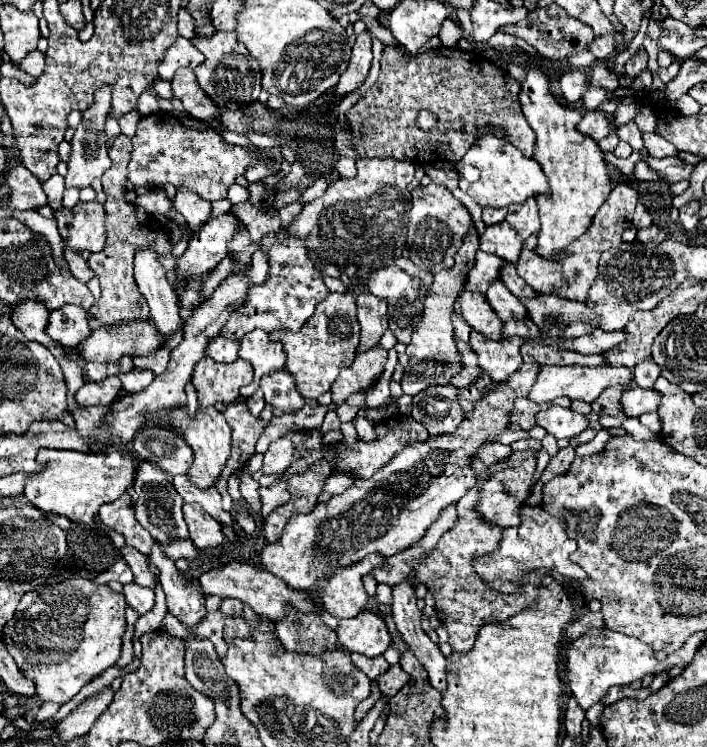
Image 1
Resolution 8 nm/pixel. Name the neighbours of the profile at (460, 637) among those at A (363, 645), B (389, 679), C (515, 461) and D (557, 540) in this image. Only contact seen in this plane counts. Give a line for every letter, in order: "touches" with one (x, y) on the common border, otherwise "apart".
A: apart
B: apart
C: touches (481, 513)
D: touches (481, 577)

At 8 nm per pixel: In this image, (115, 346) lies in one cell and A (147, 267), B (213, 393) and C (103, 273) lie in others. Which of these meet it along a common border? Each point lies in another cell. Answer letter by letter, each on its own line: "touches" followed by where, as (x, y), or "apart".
A: touches (156, 329)
B: apart
C: touches (120, 322)

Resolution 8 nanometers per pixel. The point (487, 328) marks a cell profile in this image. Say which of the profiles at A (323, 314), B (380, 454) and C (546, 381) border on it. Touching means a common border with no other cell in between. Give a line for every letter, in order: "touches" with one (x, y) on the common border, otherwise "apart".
A: apart
B: apart
C: apart

